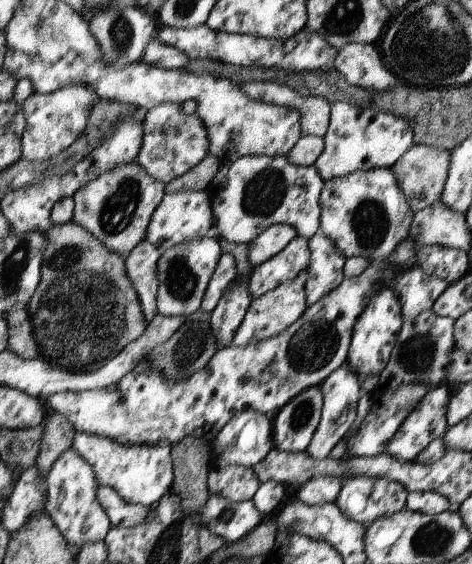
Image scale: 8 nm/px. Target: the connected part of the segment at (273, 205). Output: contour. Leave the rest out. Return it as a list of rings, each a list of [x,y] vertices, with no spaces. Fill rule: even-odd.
[[[244,155],[234,159],[232,163],[221,165],[220,169],[205,193],[212,198],[213,216],[220,233],[218,239],[229,243],[248,245],[257,239],[268,227],[287,224],[297,228],[297,236],[303,236],[308,241],[312,235],[321,230],[321,192],[325,186],[318,168],[312,166],[296,167],[289,163],[284,155],[268,157],[268,155]]]

